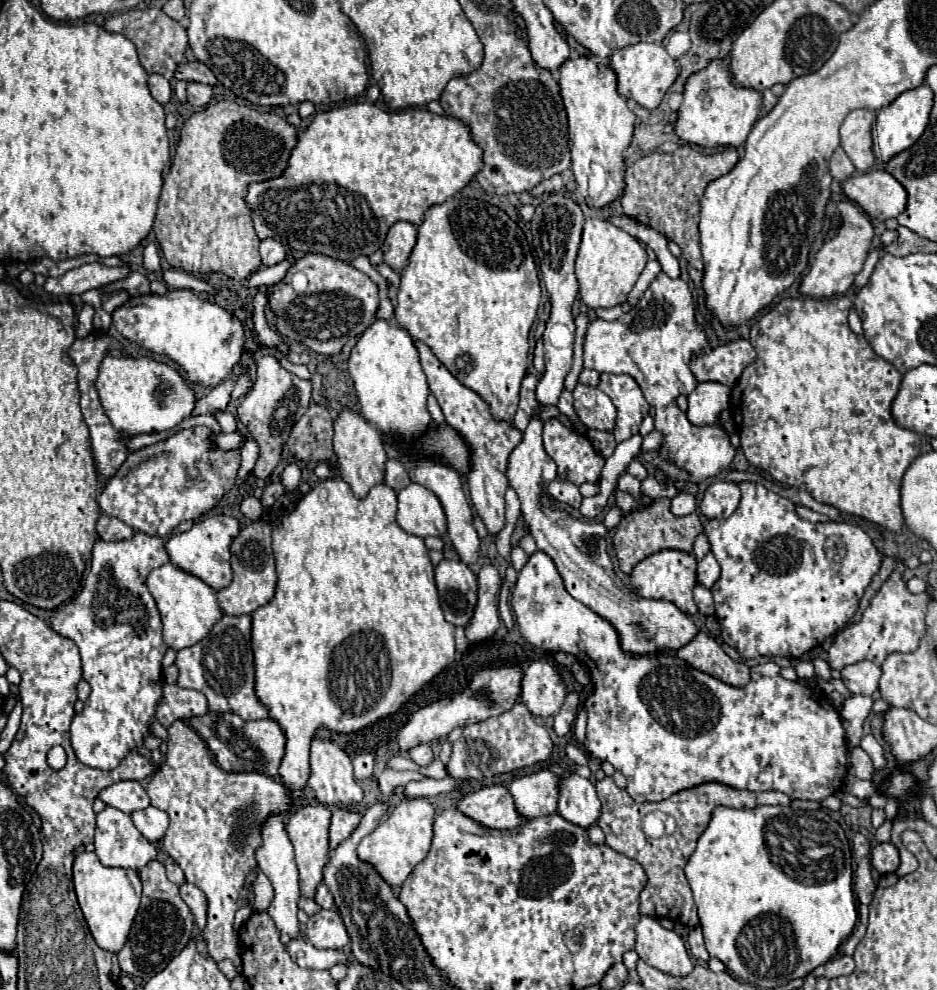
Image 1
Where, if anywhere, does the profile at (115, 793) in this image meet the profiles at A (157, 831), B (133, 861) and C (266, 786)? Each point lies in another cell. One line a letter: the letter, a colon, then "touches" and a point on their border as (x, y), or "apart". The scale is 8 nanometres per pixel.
A: touches (139, 809)
B: touches (119, 809)
C: touches (148, 796)

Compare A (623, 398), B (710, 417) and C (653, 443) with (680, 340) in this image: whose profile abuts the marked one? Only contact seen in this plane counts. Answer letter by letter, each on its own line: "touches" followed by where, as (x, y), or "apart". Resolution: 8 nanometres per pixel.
A: touches (634, 381)
B: touches (698, 425)
C: touches (662, 436)

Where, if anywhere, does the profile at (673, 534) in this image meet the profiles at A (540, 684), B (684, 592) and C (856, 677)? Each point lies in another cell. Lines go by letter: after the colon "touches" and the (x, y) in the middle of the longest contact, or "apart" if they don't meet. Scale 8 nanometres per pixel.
A: apart
B: touches (668, 548)
C: apart

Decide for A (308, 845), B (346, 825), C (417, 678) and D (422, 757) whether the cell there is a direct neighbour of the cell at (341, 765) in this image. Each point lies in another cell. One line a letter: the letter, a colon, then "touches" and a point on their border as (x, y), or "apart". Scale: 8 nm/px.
A: touches (322, 803)
B: touches (340, 807)
C: touches (309, 765)
D: apart

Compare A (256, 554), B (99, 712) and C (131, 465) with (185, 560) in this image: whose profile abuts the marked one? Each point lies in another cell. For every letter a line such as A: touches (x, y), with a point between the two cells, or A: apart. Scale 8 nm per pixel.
A: touches (229, 560)
B: touches (166, 550)
C: touches (202, 516)

